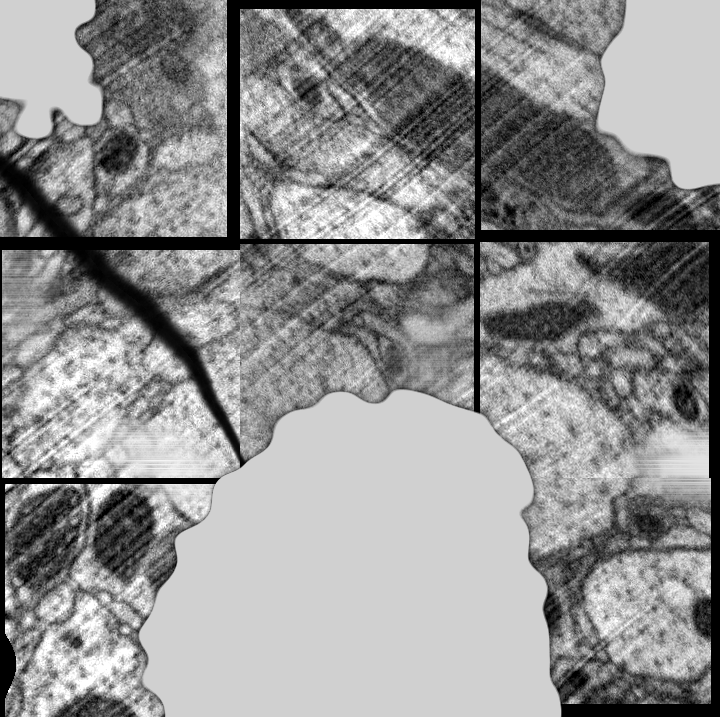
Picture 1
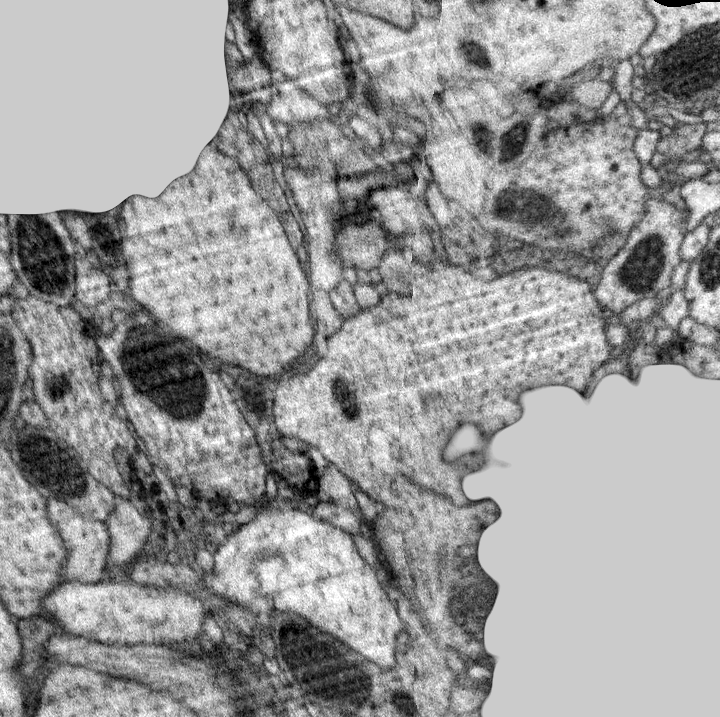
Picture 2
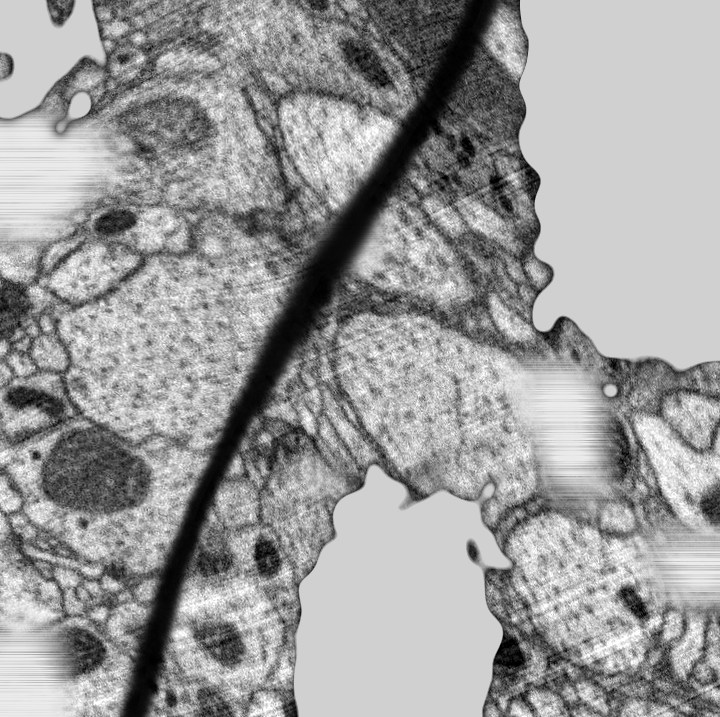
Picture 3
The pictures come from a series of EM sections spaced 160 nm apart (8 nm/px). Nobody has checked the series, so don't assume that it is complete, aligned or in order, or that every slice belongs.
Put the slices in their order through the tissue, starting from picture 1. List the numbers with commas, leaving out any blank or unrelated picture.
1, 3, 2

